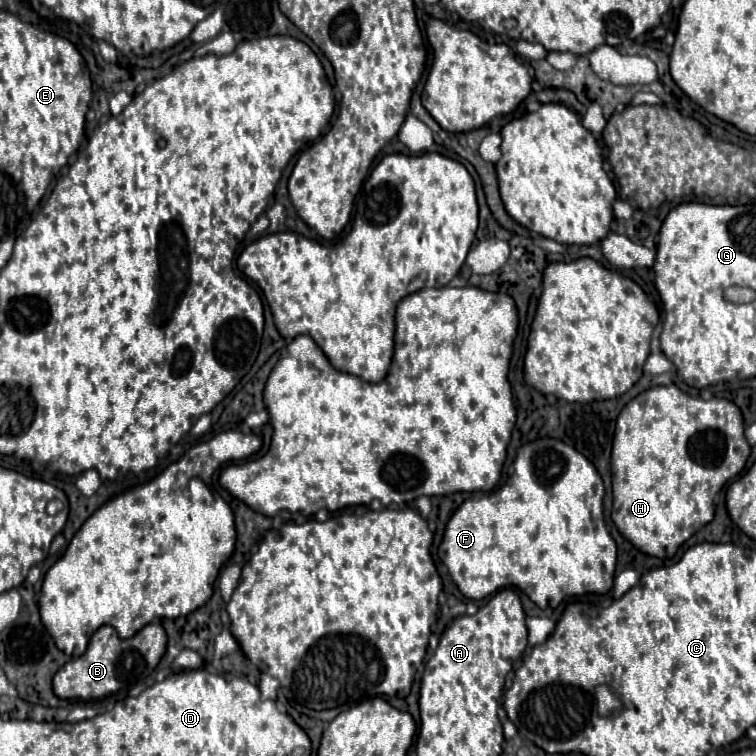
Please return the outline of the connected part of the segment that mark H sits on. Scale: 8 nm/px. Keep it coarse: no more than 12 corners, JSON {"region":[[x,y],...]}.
{"region":[[653,386],[617,416],[611,518],[671,558],[745,468],[723,398]]}

